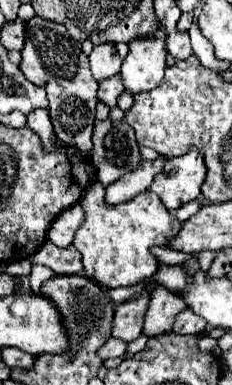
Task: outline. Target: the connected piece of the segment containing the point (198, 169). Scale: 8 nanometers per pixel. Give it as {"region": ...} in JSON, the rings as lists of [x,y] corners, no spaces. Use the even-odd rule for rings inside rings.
{"region":[[[191,145],[185,155],[167,159],[163,171],[157,173],[149,191],[159,195],[167,209],[177,209],[183,203],[195,201],[201,195],[205,175],[205,159],[201,151]]]}

